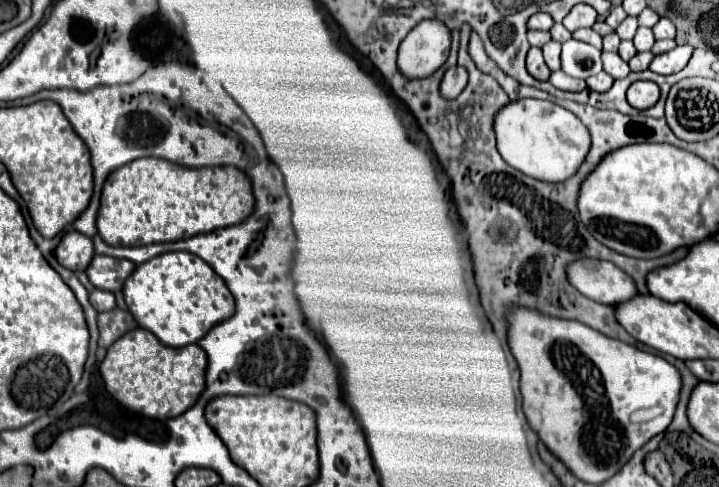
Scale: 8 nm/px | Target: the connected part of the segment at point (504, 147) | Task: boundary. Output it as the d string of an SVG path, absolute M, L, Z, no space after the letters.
M518 99L494 115L496 147L502 159L528 177L558 183L576 173L590 147L590 133L582 121L552 101Z

